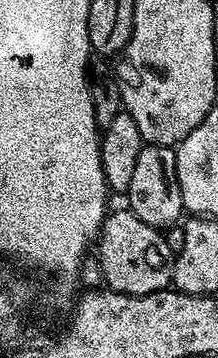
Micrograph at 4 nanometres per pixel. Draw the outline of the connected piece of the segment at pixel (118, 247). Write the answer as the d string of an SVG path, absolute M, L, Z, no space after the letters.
M128 208L114 214L113 211L106 213L100 226L101 239L97 242L95 259L101 266L101 276L108 289L116 294L150 294L172 283L175 252L158 227L143 224L143 220Z

